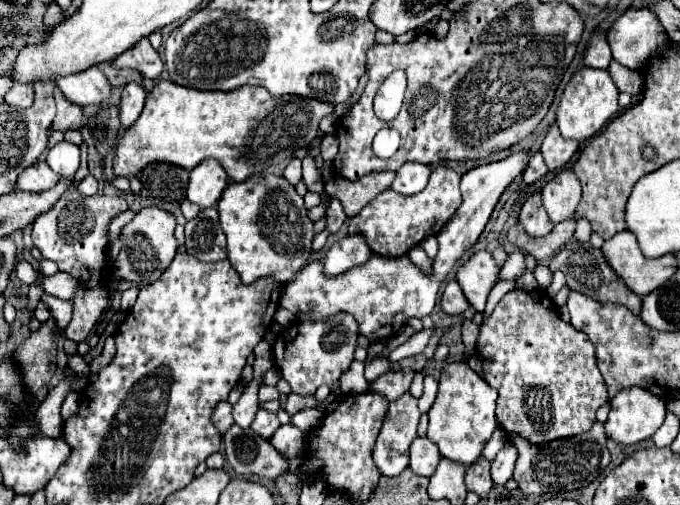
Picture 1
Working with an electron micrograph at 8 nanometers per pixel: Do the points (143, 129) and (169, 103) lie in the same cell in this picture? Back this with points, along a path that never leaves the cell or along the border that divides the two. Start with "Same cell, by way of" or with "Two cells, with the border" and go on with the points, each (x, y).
Same cell, by way of (156, 115)

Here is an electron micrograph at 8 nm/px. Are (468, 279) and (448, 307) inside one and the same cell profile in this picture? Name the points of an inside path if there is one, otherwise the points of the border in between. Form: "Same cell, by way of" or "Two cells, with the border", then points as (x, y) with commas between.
Two cells, with the border (453, 277), (458, 281), (462, 292), (466, 295), (471, 306)

